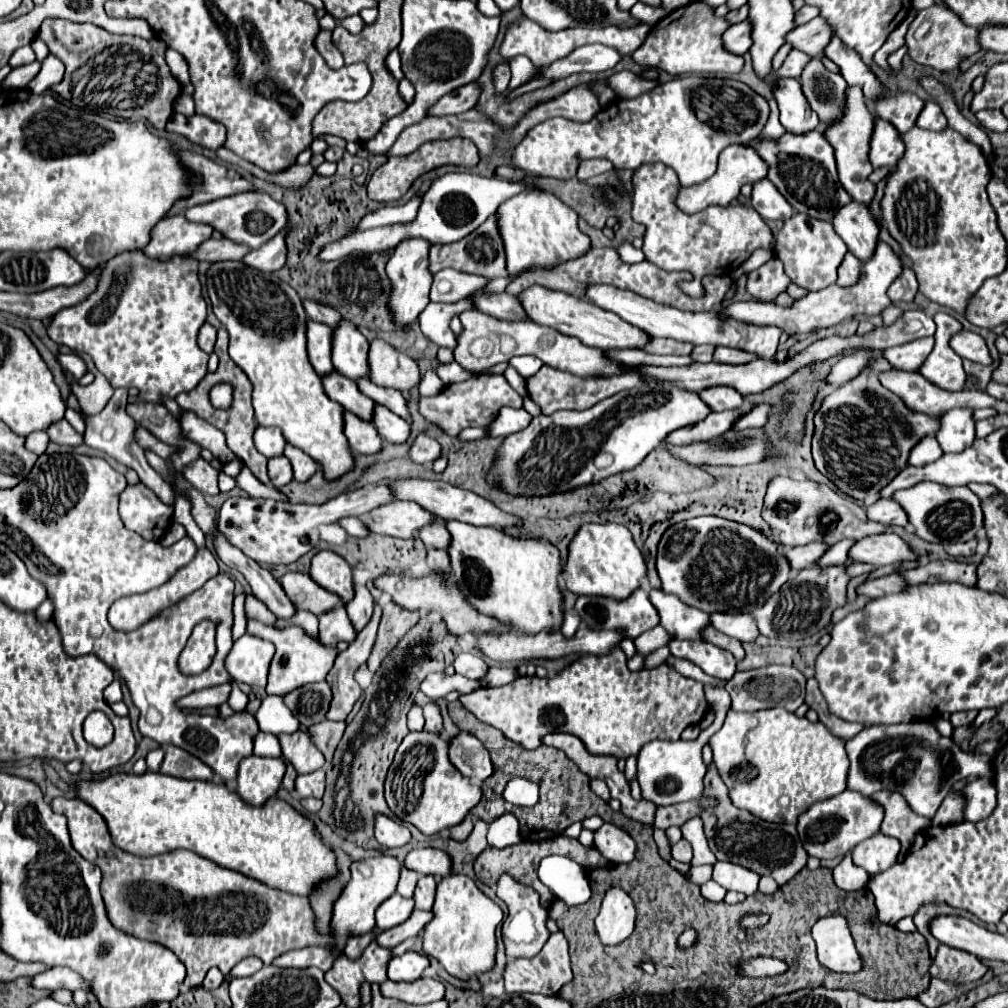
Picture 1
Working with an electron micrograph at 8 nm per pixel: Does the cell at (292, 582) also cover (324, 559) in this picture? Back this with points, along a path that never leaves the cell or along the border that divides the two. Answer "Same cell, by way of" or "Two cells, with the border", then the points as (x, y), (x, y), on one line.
Two cells, with the border (308, 574), (315, 583), (324, 587), (327, 591), (331, 591), (331, 593), (336, 593), (342, 599), (342, 605)

